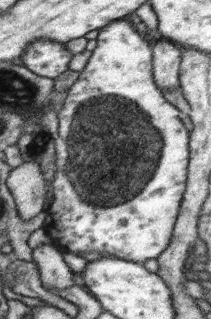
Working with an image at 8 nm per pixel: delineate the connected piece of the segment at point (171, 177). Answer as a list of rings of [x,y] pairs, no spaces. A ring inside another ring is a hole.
[[[118,18],[108,22],[104,28],[98,29],[97,46],[92,50],[88,63],[80,73],[80,77],[69,88],[64,102],[58,109],[59,129],[56,139],[57,156],[54,157],[54,182],[52,202],[46,207],[46,221],[43,229],[50,237],[52,244],[65,251],[64,254],[82,257],[84,254],[106,252],[118,259],[130,262],[145,262],[157,259],[170,243],[173,229],[179,214],[181,201],[186,191],[188,163],[190,160],[189,136],[182,120],[179,119],[179,109],[164,98],[163,92],[156,86],[153,79],[153,50],[144,39],[143,34],[136,31],[135,24]]]

